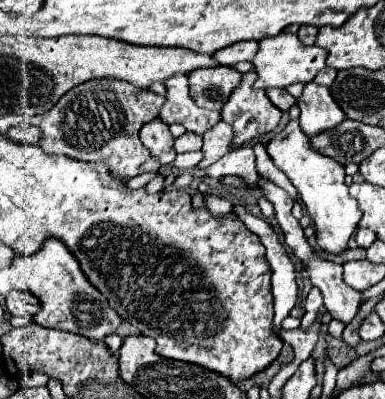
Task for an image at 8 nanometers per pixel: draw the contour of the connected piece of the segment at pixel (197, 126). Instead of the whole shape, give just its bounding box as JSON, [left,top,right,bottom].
[159,74,221,134]

